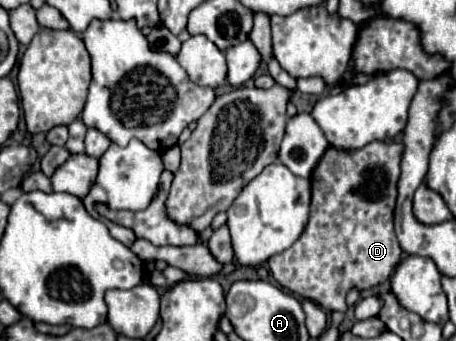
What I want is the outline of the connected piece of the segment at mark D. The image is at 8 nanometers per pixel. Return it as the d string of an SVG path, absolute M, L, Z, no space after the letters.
M372 141L362 149L338 149L332 145L328 147L310 177L312 203L304 233L292 247L268 259L272 277L284 289L314 301L324 311L346 311L346 295L350 289L368 291L392 277L396 265L402 259L402 249L394 235L394 205L398 197L402 155L404 143L386 141Z

